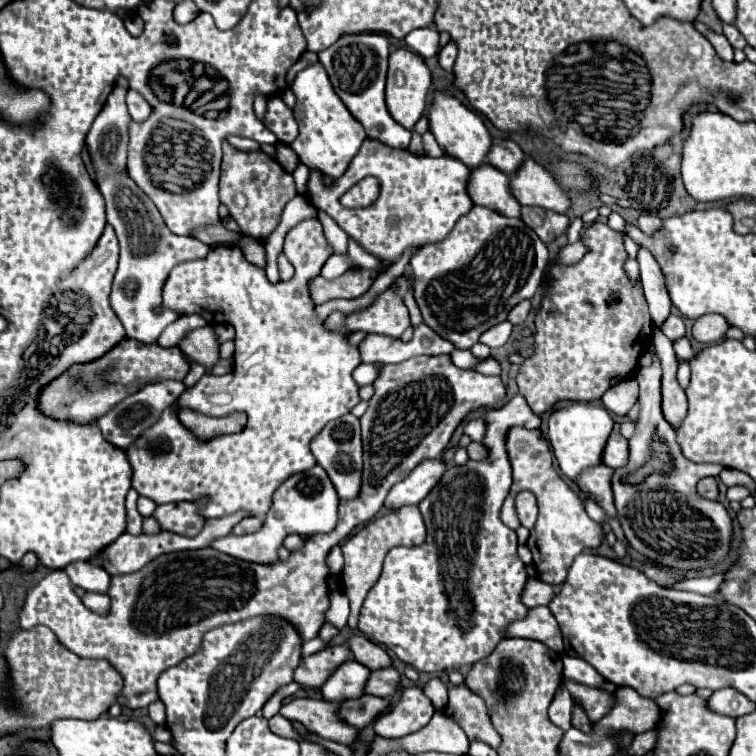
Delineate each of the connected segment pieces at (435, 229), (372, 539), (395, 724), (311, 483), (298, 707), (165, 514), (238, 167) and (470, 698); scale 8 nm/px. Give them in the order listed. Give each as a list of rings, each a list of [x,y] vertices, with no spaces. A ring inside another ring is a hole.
[[[370,138],[364,140],[360,152],[354,156],[350,168],[332,186],[322,186],[322,174],[310,172],[308,200],[336,220],[336,224],[354,240],[360,242],[370,254],[380,260],[396,262],[406,248],[420,248],[428,242],[440,242],[450,234],[460,216],[464,216],[474,204],[466,192],[470,168],[456,158],[442,156],[414,156],[408,150],[388,148]],[[364,172],[378,178],[380,196],[368,208],[344,208],[340,198],[354,184],[364,178]]]
[[[402,506],[400,510],[388,512],[386,516],[372,520],[358,534],[350,536],[342,544],[342,552],[344,552],[344,560],[346,560],[344,570],[342,570],[342,582],[344,582],[344,592],[350,598],[350,618],[348,618],[350,628],[356,628],[356,624],[358,624],[358,612],[362,608],[362,602],[364,602],[366,594],[370,592],[370,588],[374,586],[374,582],[380,578],[382,562],[384,562],[388,550],[394,546],[418,546],[424,542],[424,538],[426,538],[426,528],[424,528],[418,506]]]
[[[406,688],[404,694],[374,722],[374,732],[382,738],[402,738],[410,732],[420,730],[430,722],[434,706],[430,698],[418,688]]]
[[[314,466],[310,470],[292,474],[286,482],[282,482],[282,486],[274,492],[270,512],[264,516],[262,528],[258,532],[246,534],[246,536],[228,534],[226,538],[218,538],[218,540],[210,542],[210,548],[224,552],[228,556],[234,556],[234,558],[244,558],[250,562],[266,564],[266,562],[278,560],[276,552],[288,534],[310,536],[328,533],[336,528],[336,522],[338,522],[338,494],[336,494],[328,474],[320,466]]]
[[[294,698],[280,708],[280,714],[292,722],[302,724],[308,732],[314,732],[326,740],[354,746],[358,738],[358,730],[354,730],[338,718],[338,704],[334,702]]]
[[[178,502],[178,504],[162,504],[152,514],[158,520],[160,530],[174,532],[180,536],[196,536],[202,526],[204,518],[198,514],[198,504],[194,502]]]
[[[226,140],[222,142],[222,174],[220,174],[220,202],[228,208],[230,216],[238,222],[244,234],[264,240],[268,238],[280,222],[282,210],[286,202],[296,196],[296,186],[292,174],[286,174],[282,166],[262,150],[242,152],[230,146]],[[236,194],[244,194],[248,204],[246,208],[238,208],[234,204]]]
[[[464,684],[448,688],[446,714],[462,726],[470,740],[482,740],[492,748],[500,746],[500,736],[494,730],[484,700]]]

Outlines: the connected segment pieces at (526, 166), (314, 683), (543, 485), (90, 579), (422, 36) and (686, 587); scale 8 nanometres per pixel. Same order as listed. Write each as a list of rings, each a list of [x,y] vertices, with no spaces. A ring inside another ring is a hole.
[[[526,158],[520,168],[516,170],[514,178],[510,176],[510,192],[512,196],[522,204],[522,206],[540,206],[546,210],[554,210],[554,212],[566,212],[570,208],[570,198],[568,194],[558,186],[558,182],[554,182],[552,174],[542,170],[542,166],[538,162],[534,162],[532,158]]]
[[[328,646],[316,654],[310,654],[300,660],[298,668],[294,670],[294,682],[298,682],[306,690],[320,688],[328,676],[350,658],[348,646]]]
[[[512,428],[506,438],[506,448],[510,456],[510,464],[514,470],[514,482],[510,488],[508,498],[504,500],[500,520],[516,530],[516,510],[514,510],[514,498],[520,490],[532,490],[538,498],[538,520],[534,528],[530,530],[528,548],[534,556],[534,566],[538,572],[538,578],[542,582],[548,582],[552,586],[558,586],[566,580],[568,570],[578,554],[590,548],[598,548],[604,532],[598,522],[594,522],[584,506],[578,494],[570,490],[570,486],[560,478],[560,474],[554,470],[554,456],[550,444],[542,438],[540,430],[526,430],[526,428]]]
[[[74,562],[66,566],[64,572],[70,574],[70,582],[74,586],[84,588],[86,592],[102,592],[102,594],[108,592],[110,576],[100,566],[94,566],[90,562]]]
[[[418,28],[408,34],[408,48],[422,58],[436,56],[438,52],[438,32],[434,28]]]
[[[723,573],[700,574],[697,578],[684,579],[674,584],[676,590],[696,592],[702,595],[713,595],[724,582]]]

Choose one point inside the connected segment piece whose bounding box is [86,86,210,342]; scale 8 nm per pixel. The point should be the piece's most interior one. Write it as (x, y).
(148, 250)

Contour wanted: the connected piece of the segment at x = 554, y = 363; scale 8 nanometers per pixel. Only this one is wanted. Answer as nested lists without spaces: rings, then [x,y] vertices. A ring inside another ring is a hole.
[[[594,222],[586,228],[584,242],[590,252],[576,264],[564,266],[552,260],[548,264],[550,284],[542,296],[542,304],[534,318],[534,354],[526,358],[516,376],[520,394],[526,398],[534,414],[548,412],[560,400],[592,402],[602,398],[602,394],[624,378],[632,378],[638,370],[638,358],[648,350],[652,342],[652,320],[648,314],[648,304],[642,286],[632,286],[624,272],[624,260],[628,258],[624,250],[622,236],[602,222]]]

